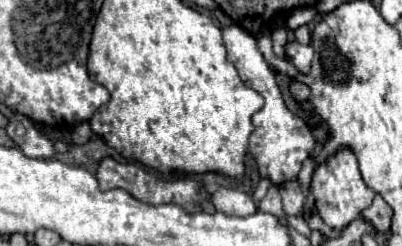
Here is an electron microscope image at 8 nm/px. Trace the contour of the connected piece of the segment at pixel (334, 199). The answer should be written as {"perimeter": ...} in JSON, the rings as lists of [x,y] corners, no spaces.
{"perimeter":[[[339,149],[331,159],[327,159],[323,165],[315,167],[311,191],[315,197],[315,209],[319,217],[331,227],[331,229],[345,229],[351,221],[359,219],[363,209],[367,209],[375,197],[375,191],[365,185],[359,165],[351,149]]]}

